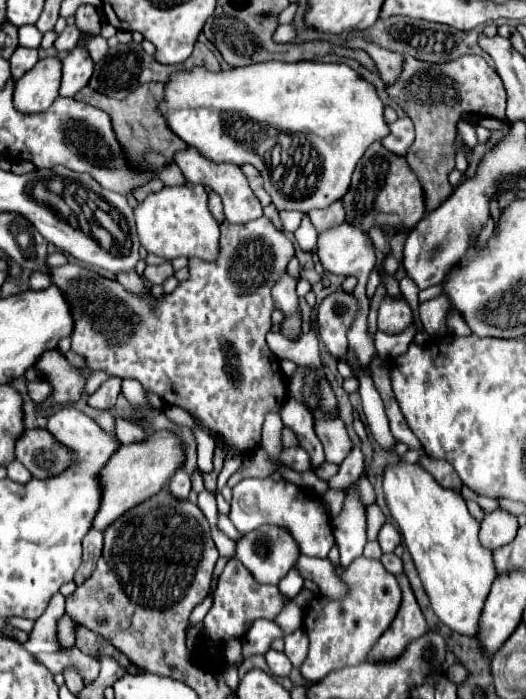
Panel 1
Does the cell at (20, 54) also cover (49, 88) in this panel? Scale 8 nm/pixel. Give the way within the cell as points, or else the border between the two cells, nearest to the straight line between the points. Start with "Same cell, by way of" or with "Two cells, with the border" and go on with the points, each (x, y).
Two cells, with the border (16, 80), (21, 79), (21, 77), (23, 77), (25, 73), (28, 73), (37, 64), (38, 59)

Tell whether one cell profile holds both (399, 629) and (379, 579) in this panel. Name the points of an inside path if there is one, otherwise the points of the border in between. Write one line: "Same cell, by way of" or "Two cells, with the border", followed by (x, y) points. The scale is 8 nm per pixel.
Two cells, with the border (367, 660), (371, 649), (381, 638), (381, 635), (389, 628), (399, 610), (402, 601), (402, 591), (397, 578)

